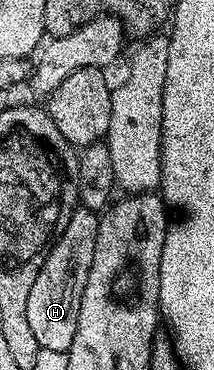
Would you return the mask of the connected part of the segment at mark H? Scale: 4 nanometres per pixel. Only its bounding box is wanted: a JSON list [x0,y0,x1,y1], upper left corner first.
[26,206,100,352]

